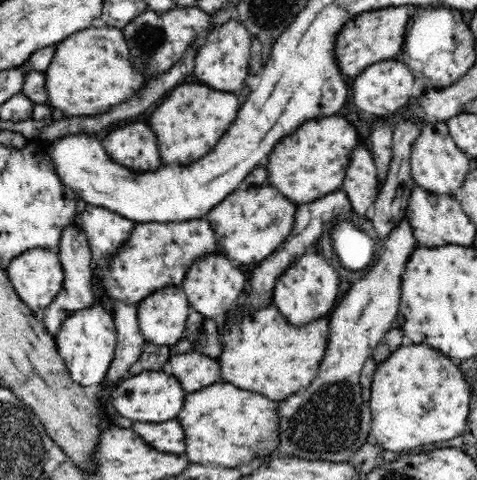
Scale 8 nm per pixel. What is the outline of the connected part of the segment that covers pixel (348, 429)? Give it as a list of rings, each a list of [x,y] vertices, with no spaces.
[[[406,216],[392,228],[390,234],[388,234],[383,242],[384,252],[386,252],[386,254],[380,254],[378,264],[372,268],[372,272],[368,272],[360,282],[352,284],[352,288],[346,292],[346,296],[339,299],[336,306],[328,315],[328,339],[325,342],[325,352],[324,356],[322,356],[320,366],[318,367],[318,372],[316,372],[316,379],[314,379],[308,387],[302,388],[298,394],[294,394],[294,396],[290,396],[290,398],[286,398],[278,404],[278,408],[280,408],[280,412],[278,412],[278,414],[280,414],[280,446],[278,446],[278,450],[276,450],[274,454],[278,454],[278,452],[288,452],[288,454],[294,454],[294,456],[300,456],[300,458],[306,458],[306,460],[322,458],[322,460],[332,460],[332,462],[350,462],[352,460],[352,454],[354,454],[362,444],[366,444],[366,438],[371,434],[370,426],[368,426],[368,424],[371,424],[371,416],[370,409],[366,407],[367,404],[363,400],[362,388],[360,387],[360,375],[363,370],[364,362],[372,357],[374,348],[380,344],[382,338],[384,338],[384,334],[396,323],[397,311],[398,308],[400,308],[400,274],[404,274],[404,262],[408,262],[408,256],[418,247],[417,240],[413,236],[413,230],[410,228]]]

